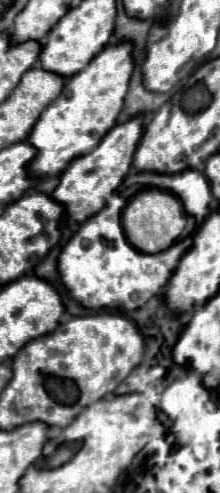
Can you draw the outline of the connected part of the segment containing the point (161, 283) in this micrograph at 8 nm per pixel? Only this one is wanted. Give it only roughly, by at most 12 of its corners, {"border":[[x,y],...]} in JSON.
{"border":[[95,215],[59,255],[89,309],[143,307],[179,257],[129,245],[121,217]]}

